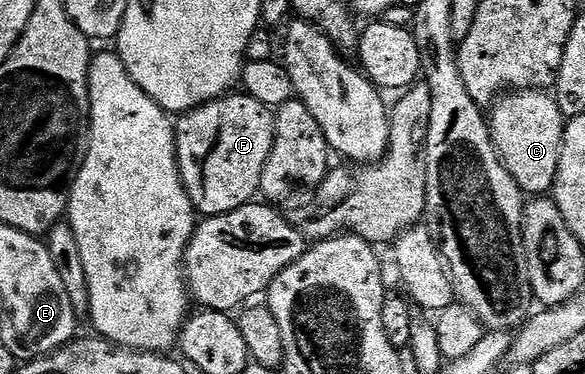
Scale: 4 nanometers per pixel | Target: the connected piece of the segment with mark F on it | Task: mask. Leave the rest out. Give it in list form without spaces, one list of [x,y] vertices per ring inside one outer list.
[[[230,93],[186,111],[176,120],[177,167],[194,208],[202,216],[226,215],[258,198],[263,165],[275,145],[273,117],[274,112],[263,101]]]

